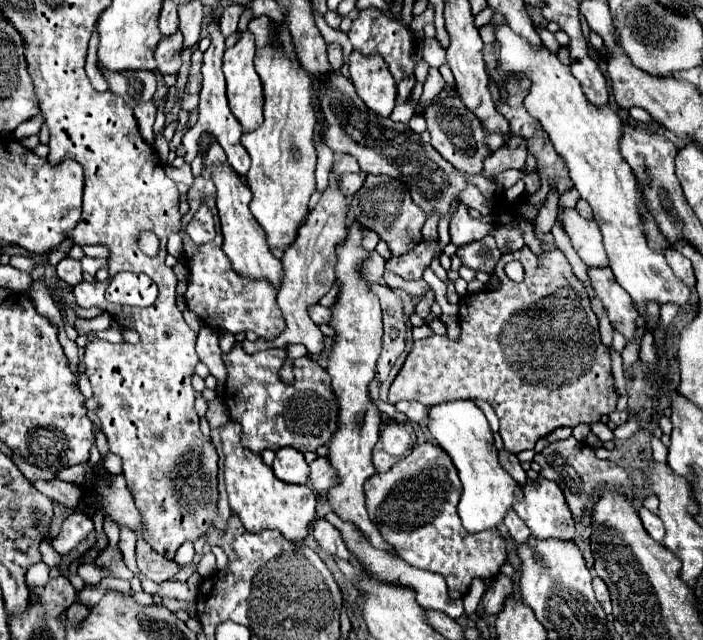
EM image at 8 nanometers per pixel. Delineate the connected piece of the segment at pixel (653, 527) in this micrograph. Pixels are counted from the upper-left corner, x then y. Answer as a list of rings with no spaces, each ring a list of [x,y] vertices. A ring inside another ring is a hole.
[[[641,508],[641,510],[639,510],[639,516],[641,516],[641,520],[643,520],[643,526],[645,526],[647,534],[649,534],[653,540],[661,542],[663,536],[665,536],[665,528],[663,528],[663,522],[659,520],[659,516],[653,514],[653,512],[649,512],[647,508]]]

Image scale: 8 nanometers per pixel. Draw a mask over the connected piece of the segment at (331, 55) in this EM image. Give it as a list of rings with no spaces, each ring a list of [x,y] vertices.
[[[329,44],[327,58],[329,58],[333,70],[341,70],[341,66],[343,66],[343,52],[341,52],[341,46],[339,44]]]

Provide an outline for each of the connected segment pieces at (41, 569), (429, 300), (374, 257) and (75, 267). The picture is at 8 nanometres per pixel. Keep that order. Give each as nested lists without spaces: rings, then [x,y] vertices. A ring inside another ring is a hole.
[[[41,562],[41,564],[35,564],[27,570],[27,584],[29,586],[43,586],[47,584],[49,580],[49,568]]]
[[[429,290],[423,297],[423,299],[416,305],[415,312],[421,317],[425,318],[431,313],[431,306],[435,301],[435,295],[433,290]]]
[[[373,250],[367,256],[369,260],[363,264],[363,280],[371,280],[371,284],[381,284],[381,276],[385,270],[385,260]]]
[[[63,258],[59,264],[57,264],[57,274],[61,280],[65,280],[70,286],[75,286],[83,282],[81,278],[81,262],[79,260],[73,260],[73,258]]]

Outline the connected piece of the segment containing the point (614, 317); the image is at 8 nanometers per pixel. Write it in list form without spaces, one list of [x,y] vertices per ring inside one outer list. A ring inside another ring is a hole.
[[[609,266],[589,268],[587,274],[589,274],[591,286],[597,292],[599,300],[609,310],[609,320],[611,320],[613,328],[619,330],[627,340],[633,340],[633,334],[637,330],[635,320],[637,320],[639,312],[635,310],[631,296],[619,286],[619,282],[615,280]]]

